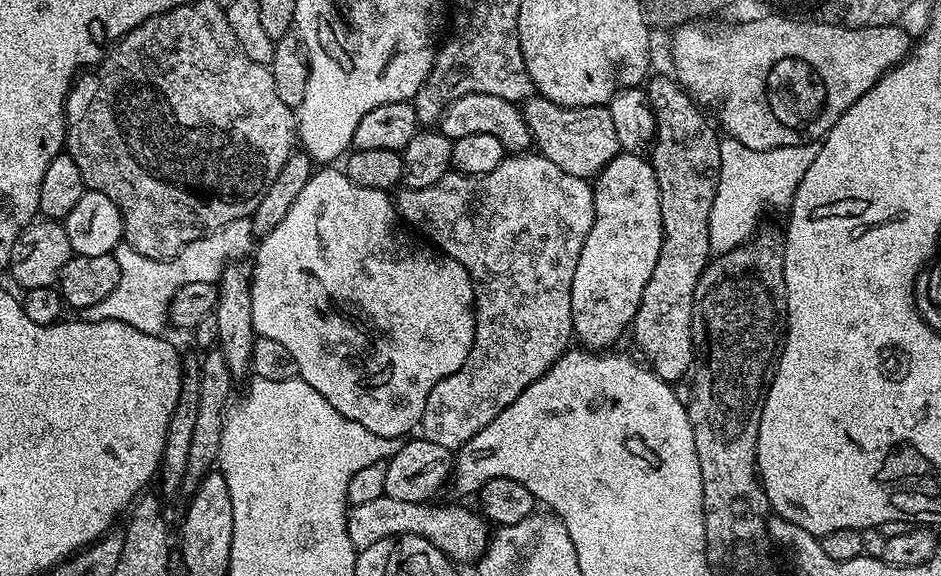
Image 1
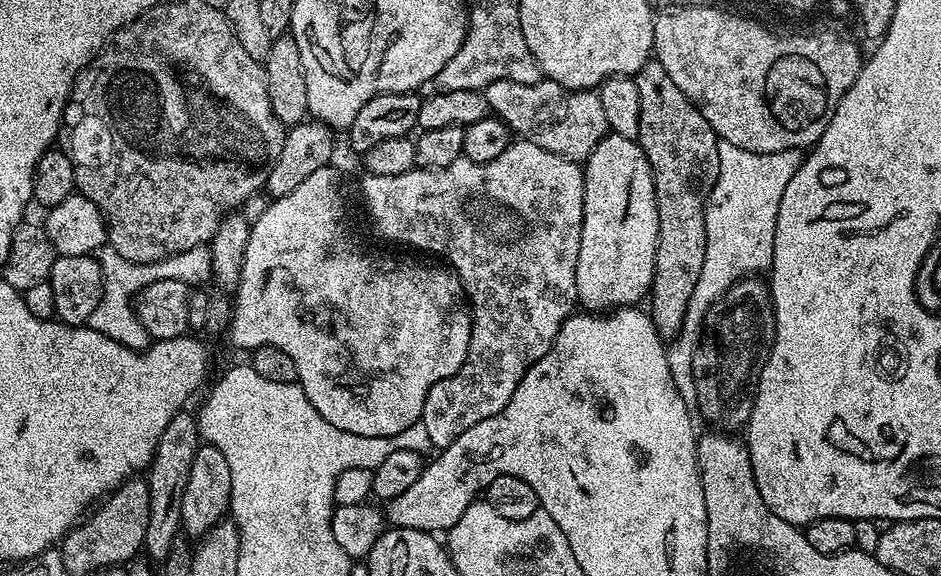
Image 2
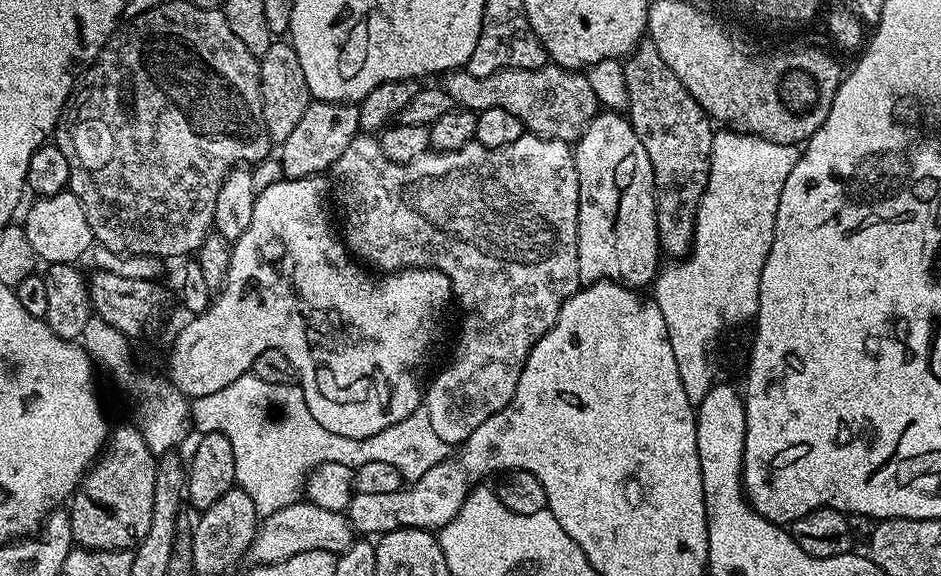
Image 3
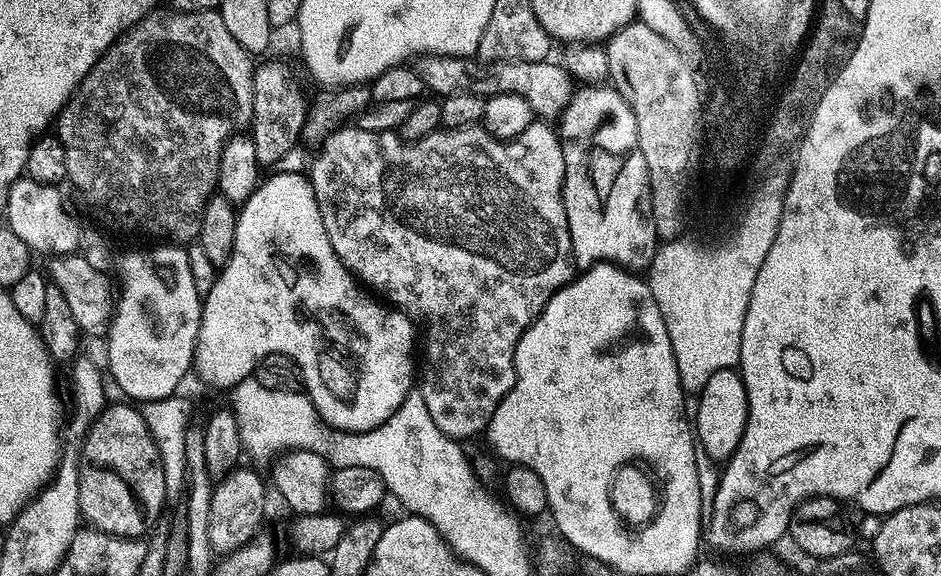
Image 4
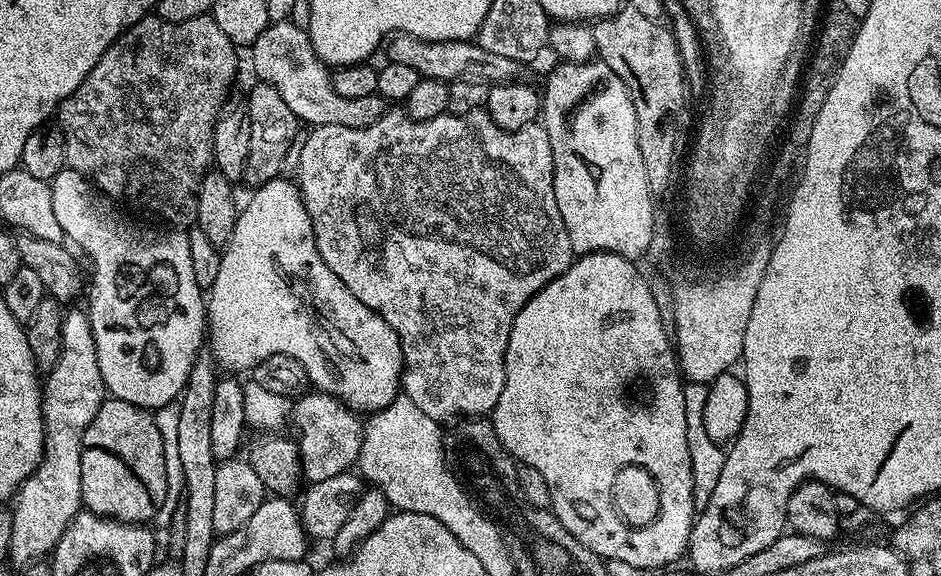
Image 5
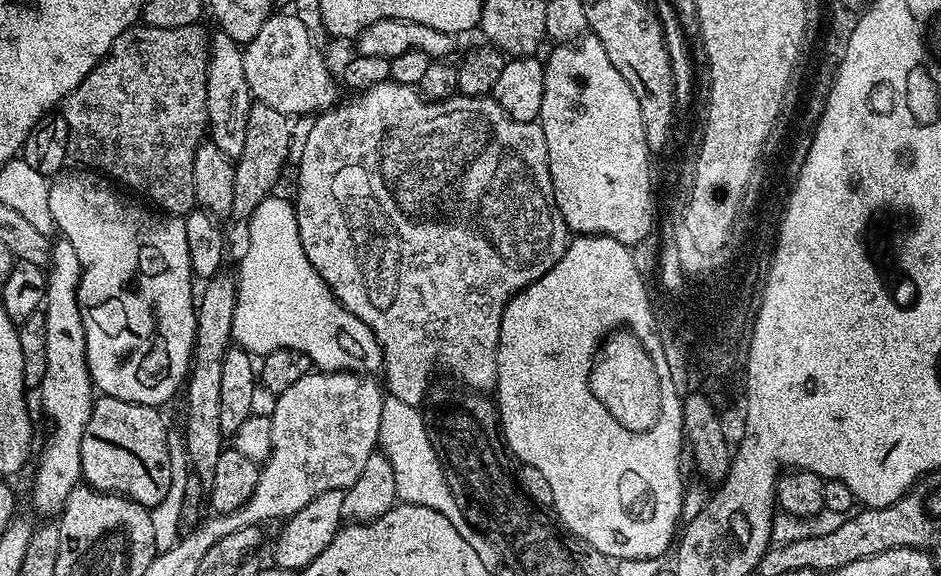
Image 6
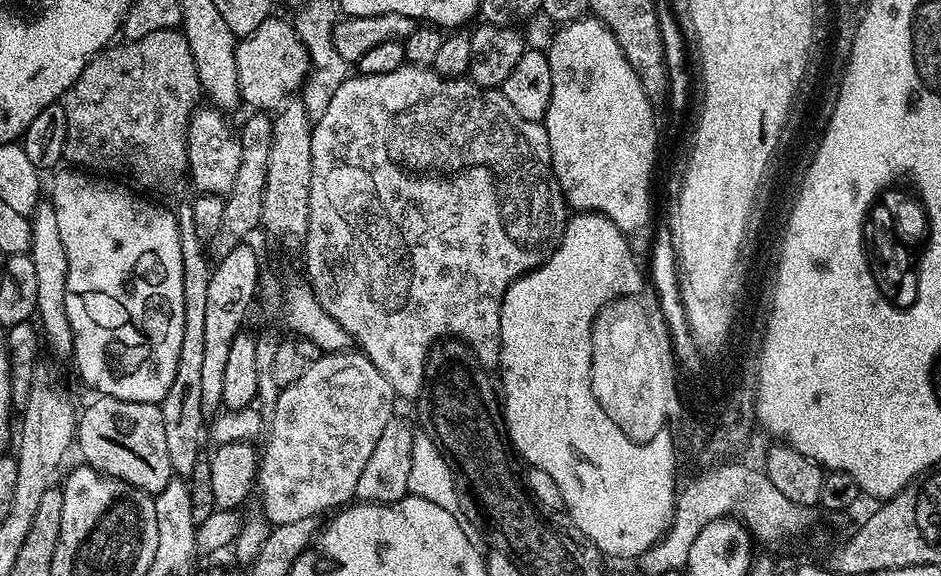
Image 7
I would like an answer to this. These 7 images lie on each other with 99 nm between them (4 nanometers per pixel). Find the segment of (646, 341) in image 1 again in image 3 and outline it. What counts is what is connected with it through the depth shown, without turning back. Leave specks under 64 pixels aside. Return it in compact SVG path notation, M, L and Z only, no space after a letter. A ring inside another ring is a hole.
M641 42L632 49L630 55L623 61L626 76L626 94L628 107L626 119L632 123L634 134L638 134L638 144L646 146L646 158L650 158L650 166L654 174L656 187L656 225L660 250L668 258L687 257L693 249L695 238L696 211L699 202L707 188L708 175L711 170L711 140L714 124L708 113L698 106L698 102L678 82L678 74L662 62L662 54L658 54L651 42Z

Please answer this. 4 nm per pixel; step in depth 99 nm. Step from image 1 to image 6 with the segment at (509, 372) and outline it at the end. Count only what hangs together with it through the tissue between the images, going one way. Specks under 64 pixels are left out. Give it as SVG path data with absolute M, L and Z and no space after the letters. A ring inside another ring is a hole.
M389 82L389 83L386 83L386 84L379 84L379 85L378 85L378 86L374 86L374 87L373 87L373 88L370 88L370 89L367 89L367 90L364 90L364 91L361 91L361 92L360 92L360 93L359 93L359 95L357 95L357 96L360 96L360 97L358 97L358 98L357 98L357 100L356 100L356 101L354 101L354 102L353 102L353 104L344 104L344 103L341 103L341 104L340 104L340 105L339 105L339 106L337 106L337 107L335 107L335 108L333 108L333 109L331 109L331 110L329 110L329 111L327 111L327 112L325 112L325 113L323 113L323 114L320 114L320 115L317 115L317 116L316 116L316 121L315 121L315 122L314 122L314 130L312 130L312 131L311 131L311 133L310 133L310 136L309 136L309 137L308 137L308 139L307 139L307 143L306 143L306 148L305 148L305 150L304 150L304 151L303 151L303 153L302 153L302 158L301 158L301 160L300 160L300 162L299 162L299 163L298 163L298 169L300 169L300 185L298 185L298 186L297 186L297 188L296 188L296 196L295 196L295 195L294 195L294 207L295 207L295 210L296 210L296 221L297 221L297 222L298 222L298 234L299 234L299 235L300 235L300 241L301 241L301 242L302 242L302 250L306 250L306 258L310 258L310 262L311 262L311 263L312 263L312 265L313 265L313 266L314 266L314 270L318 270L318 274L319 274L319 275L320 275L320 277L321 277L321 278L323 278L323 280L325 280L325 281L326 281L326 283L328 283L328 287L329 287L329 288L331 288L331 290L332 290L332 293L334 293L334 294L335 294L335 296L336 296L336 298L337 298L337 300L339 300L339 301L340 301L340 304L341 304L341 306L343 306L343 307L344 307L344 308L345 308L345 309L346 309L346 310L350 310L350 314L354 314L354 315L355 315L355 316L357 316L357 318L358 318L358 319L359 319L359 320L361 320L361 321L362 321L362 322L366 322L366 326L370 326L370 330L371 330L371 331L372 331L372 333L373 333L373 334L375 334L375 336L376 336L376 337L377 337L377 338L378 338L378 342L379 342L379 343L380 343L380 349L382 349L382 351L384 351L384 363L383 363L383 365L382 365L382 376L385 376L385 378L386 378L386 379L388 379L388 388L387 388L387 391L388 391L388 392L389 392L389 393L390 393L390 395L391 395L391 396L393 396L393 397L394 397L394 398L398 398L398 399L399 399L399 400L401 400L401 401L402 401L402 402L406 402L406 403L407 403L407 404L414 404L414 405L417 405L417 406L420 406L420 405L423 405L423 404L424 404L424 403L425 403L425 400L426 400L426 397L427 397L427 396L428 396L428 395L429 395L429 392L430 392L430 387L429 387L429 388L428 388L428 379L430 379L430 378L431 378L431 376L432 376L432 371L434 371L434 370L435 370L435 368L436 368L436 367L440 367L440 368L445 368L445 370L446 370L446 371L448 371L448 372L449 372L449 374L450 374L450 375L452 375L452 376L453 376L453 378L454 378L454 379L456 379L456 380L453 380L453 381L456 381L456 382L459 382L459 383L460 383L460 384L461 384L461 385L463 385L463 387L466 387L466 388L470 388L470 389L473 389L473 390L475 390L475 391L477 391L477 392L479 392L479 393L481 393L481 394L488 394L488 393L491 393L491 392L492 392L492 391L493 391L493 389L495 389L495 386L496 386L496 375L497 375L497 374L498 374L498 342L499 342L499 341L500 341L500 323L501 323L501 322L502 322L502 314L503 314L503 313L504 313L504 311L505 311L505 310L506 310L506 306L507 306L507 305L508 305L508 301L509 301L509 300L511 300L511 299L512 299L512 297L513 297L513 296L515 296L515 295L516 295L516 293L517 293L517 292L520 292L520 291L521 291L521 290L523 290L523 289L524 289L524 288L529 288L529 287L530 287L530 286L531 286L531 285L532 285L532 283L534 283L534 282L535 282L535 280L537 280L537 279L538 279L538 278L542 278L542 274L546 274L546 273L547 273L547 272L549 272L549 270L550 270L550 269L551 269L551 268L553 268L553 267L554 267L554 266L555 266L555 265L556 265L556 263L558 263L558 261L560 261L560 259L562 259L562 257L563 257L563 256L564 256L564 255L565 255L565 254L566 254L566 250L567 250L567 249L568 249L568 246L569 246L569 243L570 243L570 233L569 233L569 230L568 230L568 227L567 227L567 226L566 226L566 222L565 222L565 221L564 221L564 219L563 219L563 218L562 218L562 214L561 214L561 213L560 213L560 211L559 211L559 210L558 210L558 206L557 206L557 205L556 205L556 199L555 199L555 198L554 198L554 186L553 186L553 185L552 185L552 179L551 179L551 178L550 178L550 162L549 162L549 161L548 161L548 146L547 146L547 144L546 144L546 138L545 138L545 137L544 137L544 131L542 131L542 130L541 130L541 129L540 129L540 126L539 126L539 123L536 123L536 122L533 122L533 123L530 123L530 124L527 124L527 123L526 123L526 122L514 122L514 121L513 121L513 120L512 120L512 119L511 119L511 118L509 118L509 116L508 116L508 115L507 115L507 114L506 114L506 110L502 110L502 106L498 106L498 102L497 102L497 101L496 101L496 100L493 100L493 99L492 99L492 97L491 97L491 95L486 95L486 96L462 96L462 95L459 95L459 94L457 94L457 95L455 95L455 96L453 96L453 97L452 97L452 99L451 99L451 101L450 101L450 106L445 106L445 105L444 105L444 104L443 104L443 103L440 103L440 102L429 102L429 101L427 101L427 100L425 100L425 99L424 99L424 97L423 97L423 96L421 96L421 95L420 95L420 93L419 93L419 91L417 91L417 89L416 89L416 88L411 88L411 87L410 87L410 86L402 86L402 85L401 85L401 84L394 84L394 83L391 83L391 82Z

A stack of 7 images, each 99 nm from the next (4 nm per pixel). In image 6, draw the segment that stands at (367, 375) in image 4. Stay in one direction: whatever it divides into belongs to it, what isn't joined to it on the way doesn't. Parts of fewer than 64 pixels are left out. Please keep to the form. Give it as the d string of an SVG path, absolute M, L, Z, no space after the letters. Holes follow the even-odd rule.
M279 194L267 196L246 221L248 245L240 260L240 269L234 272L234 318L232 339L249 354L273 352L279 348L298 350L312 359L313 365L321 372L354 372L376 374L384 363L384 351L375 334L350 310L341 306L331 288L314 270L298 234L296 210L291 199L283 200Z

